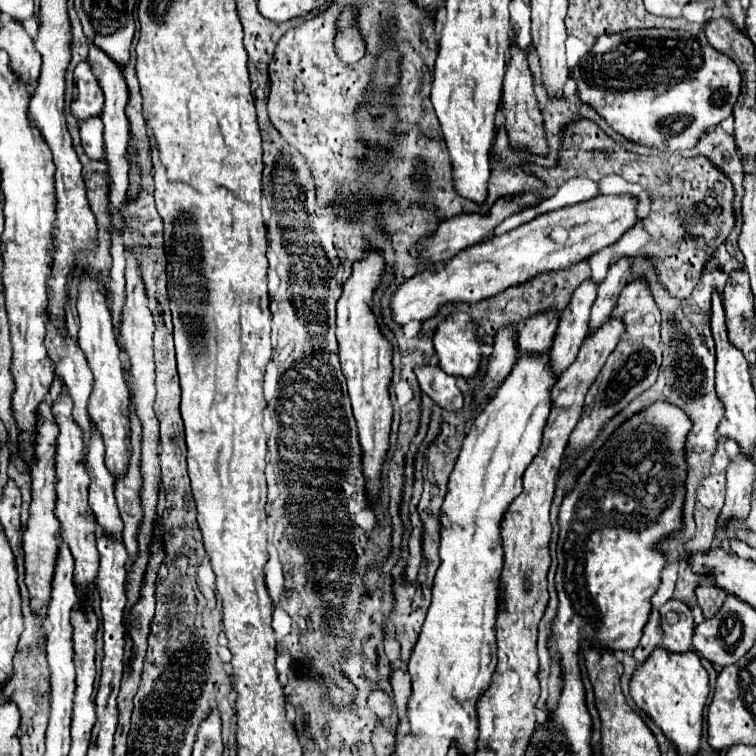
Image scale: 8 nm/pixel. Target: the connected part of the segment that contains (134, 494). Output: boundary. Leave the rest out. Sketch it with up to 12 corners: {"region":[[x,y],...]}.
{"region":[[131,409],[133,457],[115,497],[125,523],[123,543],[127,571],[137,555],[139,503],[141,425]]}

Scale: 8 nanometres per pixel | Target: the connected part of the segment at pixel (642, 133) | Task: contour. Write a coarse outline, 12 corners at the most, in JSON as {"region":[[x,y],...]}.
{"region":[[687,31],[599,37],[573,69],[617,133],[691,149],[739,67]]}

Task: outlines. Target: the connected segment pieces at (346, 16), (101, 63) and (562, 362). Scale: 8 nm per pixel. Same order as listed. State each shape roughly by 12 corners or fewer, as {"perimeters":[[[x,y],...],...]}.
{"perimeters":[[[351,9],[339,17],[337,55],[355,63],[365,53]],[[89,45],[93,73],[105,95],[105,159],[109,163],[111,213],[119,213],[127,185],[129,125],[123,69]],[[593,279],[575,289],[561,311],[551,347],[559,375],[575,361],[589,333],[587,321],[597,287]]]}

